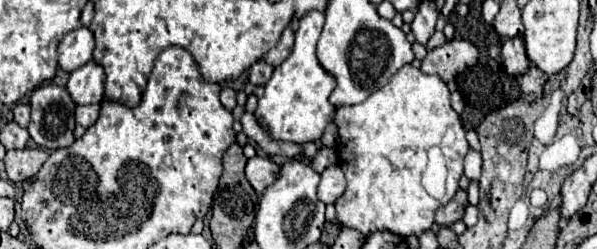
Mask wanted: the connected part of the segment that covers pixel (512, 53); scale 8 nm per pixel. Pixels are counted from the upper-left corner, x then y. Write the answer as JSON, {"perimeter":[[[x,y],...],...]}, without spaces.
{"perimeter":[[[521,37],[507,39],[501,47],[501,57],[509,75],[519,77],[529,71],[529,57],[525,51],[525,41]]]}

